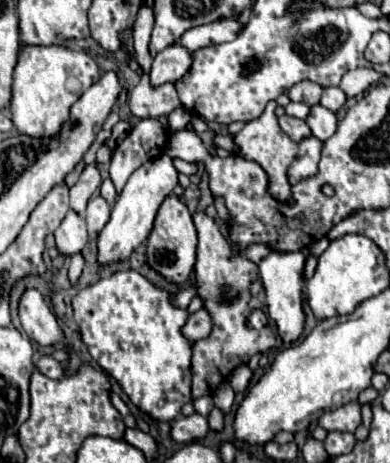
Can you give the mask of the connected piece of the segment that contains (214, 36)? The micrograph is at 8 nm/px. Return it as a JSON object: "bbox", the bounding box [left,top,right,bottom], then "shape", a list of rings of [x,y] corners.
{"bbox":[176,19,240,51],"shape":[[[218,19],[214,23],[206,23],[206,25],[198,25],[188,29],[176,43],[182,45],[188,51],[196,51],[208,45],[216,45],[216,43],[226,43],[232,41],[240,31],[240,25],[236,19]]]}

